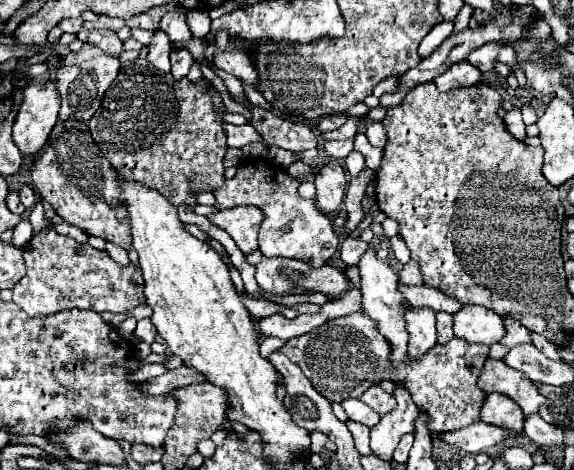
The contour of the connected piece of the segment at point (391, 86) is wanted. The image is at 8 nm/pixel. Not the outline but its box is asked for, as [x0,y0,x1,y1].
[372,77,400,97]

